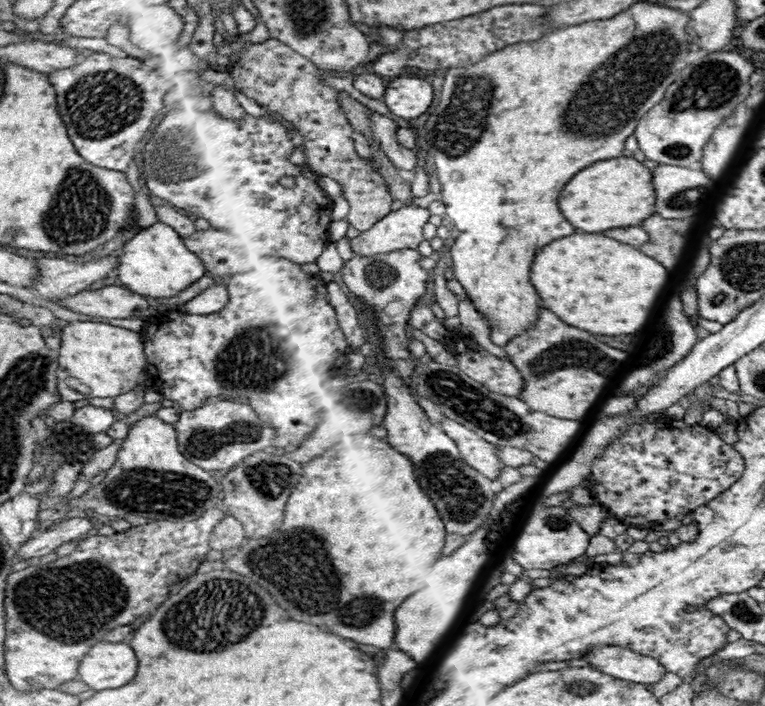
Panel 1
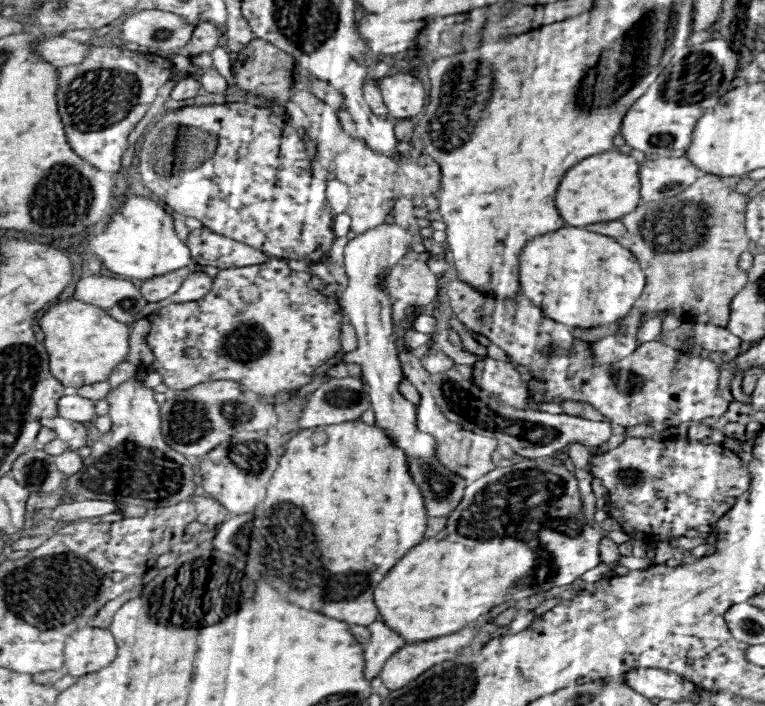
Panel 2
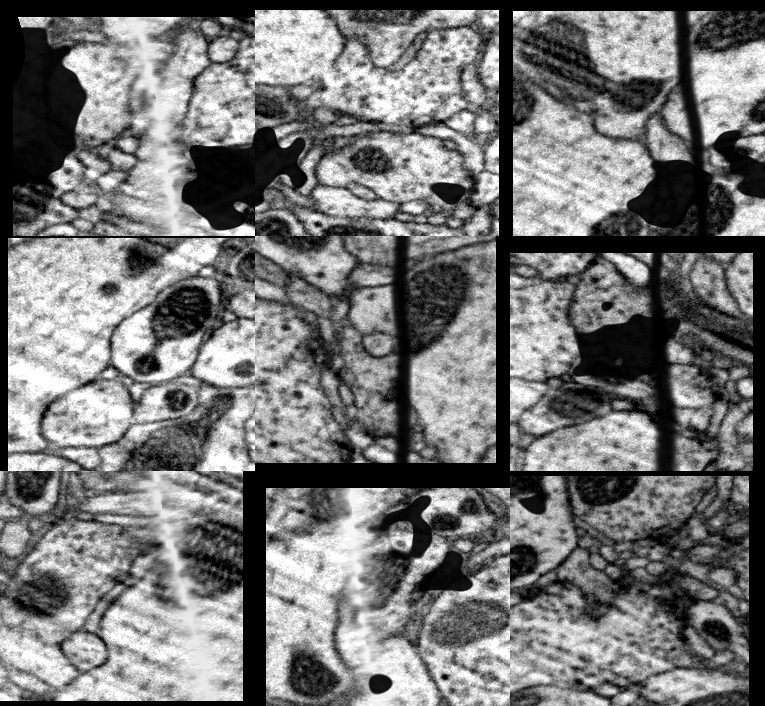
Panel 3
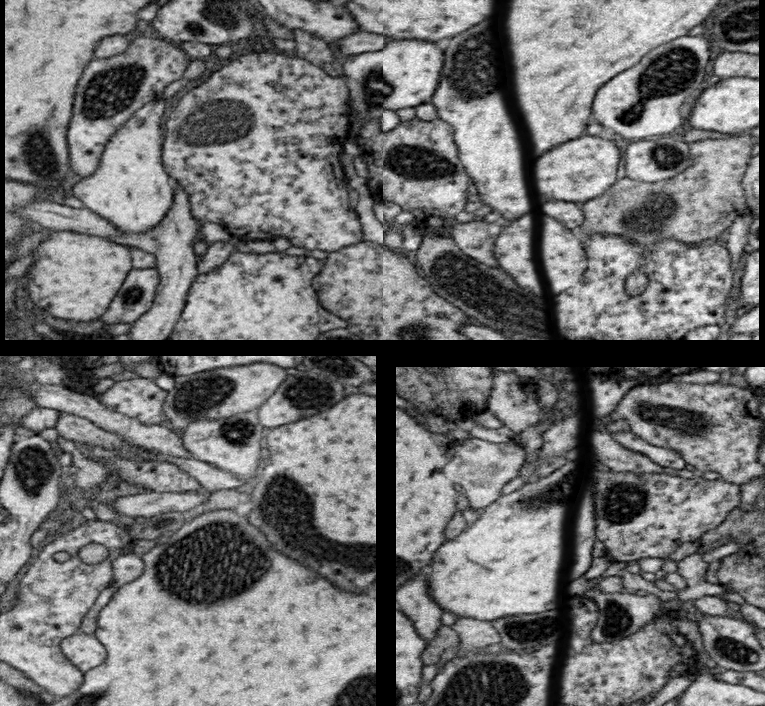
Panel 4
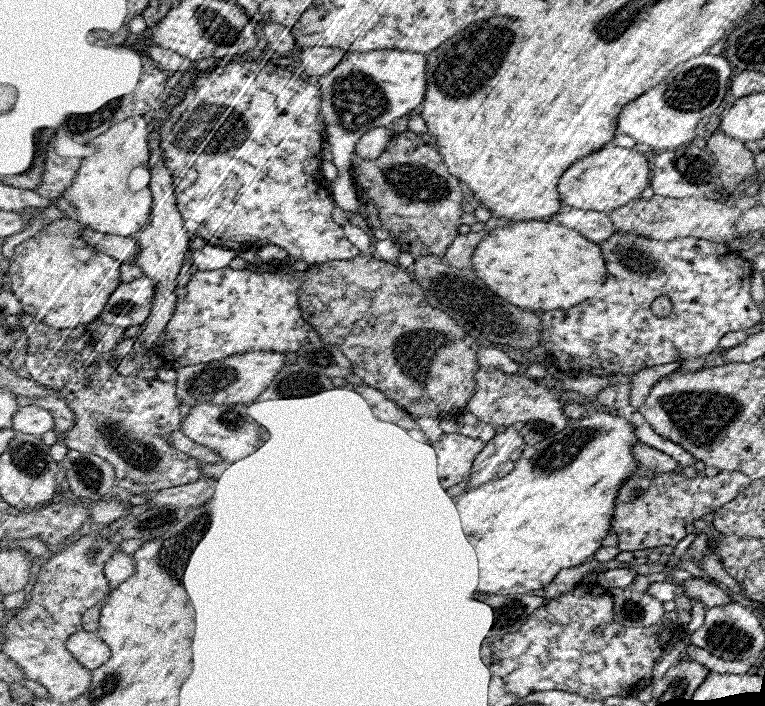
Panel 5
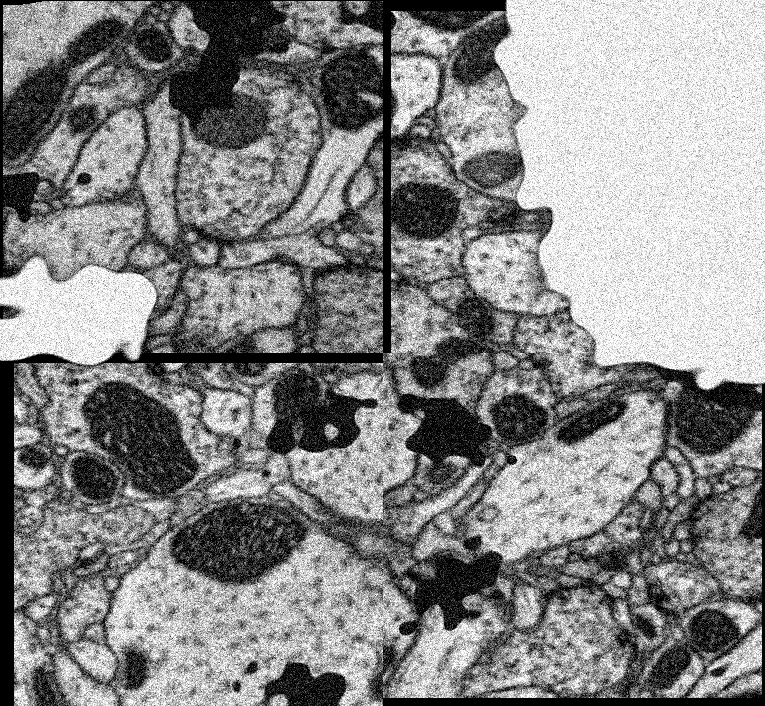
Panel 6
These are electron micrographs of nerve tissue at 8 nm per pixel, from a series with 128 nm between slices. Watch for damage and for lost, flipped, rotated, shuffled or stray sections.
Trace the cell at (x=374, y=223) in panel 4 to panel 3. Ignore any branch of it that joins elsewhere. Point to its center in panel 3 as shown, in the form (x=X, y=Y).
(x=638, y=274)

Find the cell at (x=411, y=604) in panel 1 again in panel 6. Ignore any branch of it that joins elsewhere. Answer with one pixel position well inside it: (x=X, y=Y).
(x=581, y=477)

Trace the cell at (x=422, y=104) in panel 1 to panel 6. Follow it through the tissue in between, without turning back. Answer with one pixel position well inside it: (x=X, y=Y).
(x=404, y=87)

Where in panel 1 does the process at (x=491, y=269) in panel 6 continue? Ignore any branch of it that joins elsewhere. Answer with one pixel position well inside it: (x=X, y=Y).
(x=595, y=282)

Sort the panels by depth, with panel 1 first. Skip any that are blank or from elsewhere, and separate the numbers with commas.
1, 2, 3, 4, 5, 6

